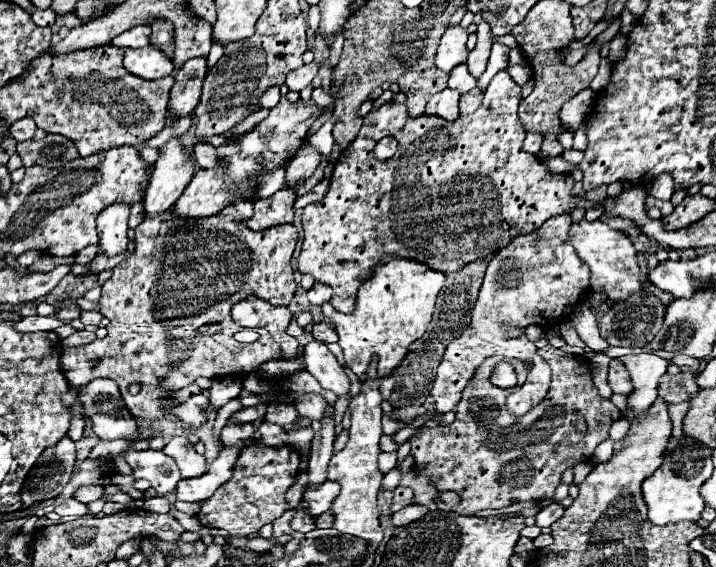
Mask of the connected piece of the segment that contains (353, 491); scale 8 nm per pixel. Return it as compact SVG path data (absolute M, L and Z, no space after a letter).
M367 378L363 382L361 394L351 398L351 428L349 428L349 442L347 446L333 454L329 462L329 480L340 485L339 498L333 504L335 512L335 524L333 528L341 534L365 538L369 542L369 550L377 550L383 528L379 524L379 506L377 506L377 492L381 488L381 470L377 468L377 456L379 456L379 438L381 438L381 394L379 394L379 378Z

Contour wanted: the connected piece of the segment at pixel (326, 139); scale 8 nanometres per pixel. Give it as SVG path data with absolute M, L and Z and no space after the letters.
M329 118L315 134L313 134L313 138L311 138L311 144L319 150L327 159L329 163L335 163L330 158L330 154L333 150L333 134L331 134L331 130L333 130L333 126L335 126L335 118Z

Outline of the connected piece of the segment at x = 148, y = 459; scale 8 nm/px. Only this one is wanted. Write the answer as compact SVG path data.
M127 450L123 454L125 462L133 468L133 478L145 478L151 482L151 488L165 496L175 490L181 480L177 464L157 450Z

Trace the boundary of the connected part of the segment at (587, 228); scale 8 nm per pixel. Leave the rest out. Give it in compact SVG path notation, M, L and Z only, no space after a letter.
M579 220L571 224L569 238L579 258L591 268L591 290L593 292L605 292L611 302L623 300L631 294L643 294L633 242L621 230L613 230L601 220L595 220L595 222Z

